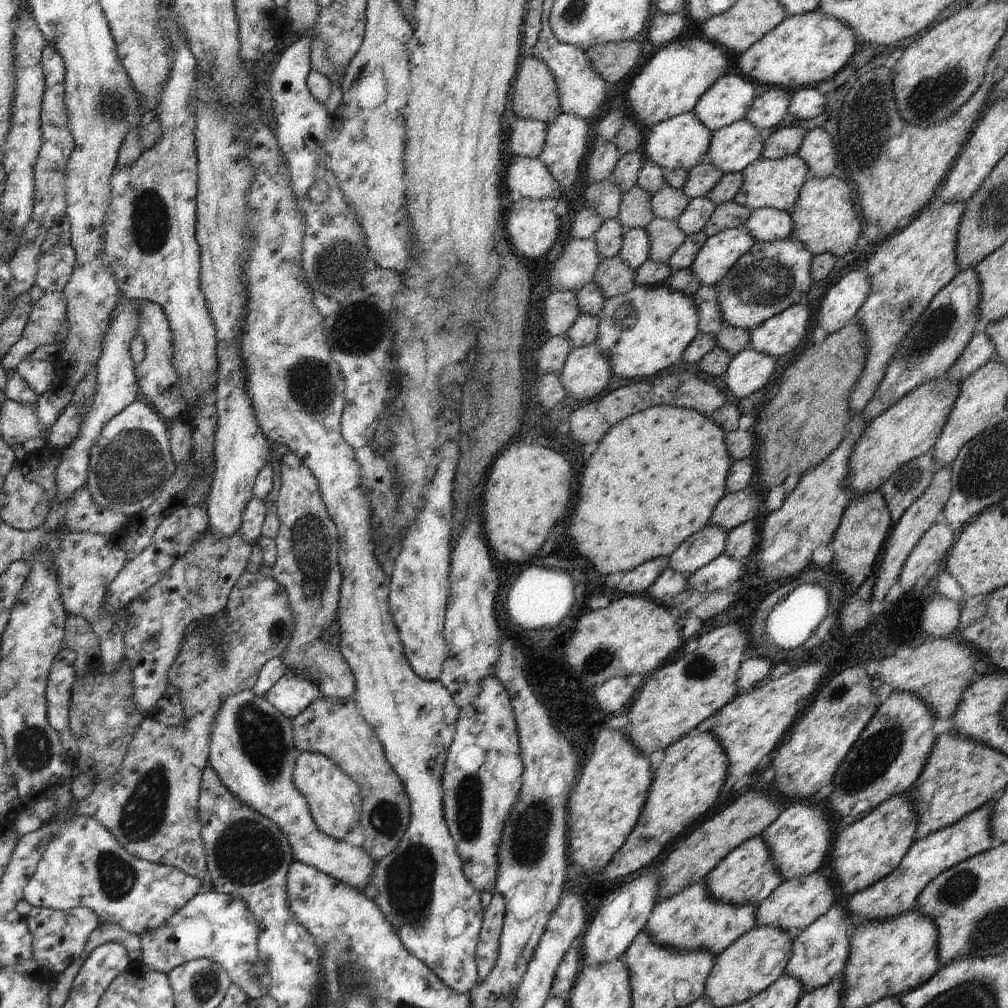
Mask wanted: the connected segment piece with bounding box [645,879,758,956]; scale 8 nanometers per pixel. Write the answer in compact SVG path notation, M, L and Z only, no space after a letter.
M706 880L689 885L682 892L659 900L648 918L645 932L656 944L670 946L676 950L708 950L720 955L740 936L754 929L756 925L756 904L726 904L708 894Z

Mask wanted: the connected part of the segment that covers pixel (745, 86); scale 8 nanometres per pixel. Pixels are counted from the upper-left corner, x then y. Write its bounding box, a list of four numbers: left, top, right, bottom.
[693,73,770,132]

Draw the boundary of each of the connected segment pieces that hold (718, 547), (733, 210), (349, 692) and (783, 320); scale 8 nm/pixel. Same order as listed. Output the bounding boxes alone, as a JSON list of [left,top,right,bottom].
[[669,525,728,575],[701,200,752,239],[272,453,354,699],[750,304,810,358]]

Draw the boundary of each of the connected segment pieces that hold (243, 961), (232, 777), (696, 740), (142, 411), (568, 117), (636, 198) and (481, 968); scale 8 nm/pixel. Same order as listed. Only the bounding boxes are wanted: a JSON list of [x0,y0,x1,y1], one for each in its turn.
[[142,890,271,999],[208,689,376,890],[604,732,728,880],[87,402,175,518],[537,113,592,188],[617,184,654,230],[475,893,506,985]]

